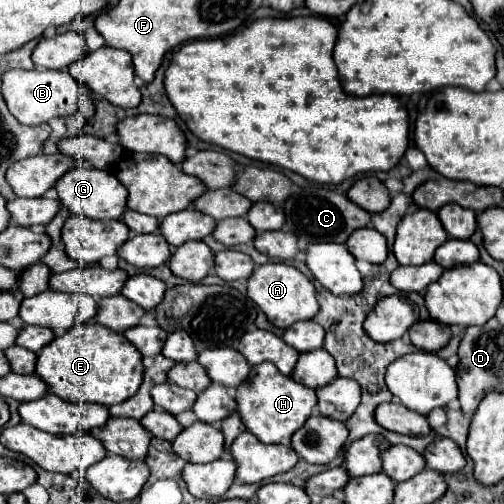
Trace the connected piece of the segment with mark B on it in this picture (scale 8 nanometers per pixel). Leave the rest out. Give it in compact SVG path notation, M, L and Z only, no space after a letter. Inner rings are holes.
M11 69L11 71L3 73L1 81L3 81L1 83L3 99L5 99L11 115L23 125L41 125L53 117L69 117L69 115L75 115L81 111L83 89L79 83L75 83L75 79L71 79L71 73L67 69L61 69L61 71Z

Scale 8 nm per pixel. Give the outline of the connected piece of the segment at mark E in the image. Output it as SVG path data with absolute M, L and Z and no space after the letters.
M85 323L71 327L63 337L55 337L37 353L35 373L45 381L51 393L65 401L99 403L111 407L123 403L139 389L143 381L141 353L115 333L99 323Z

